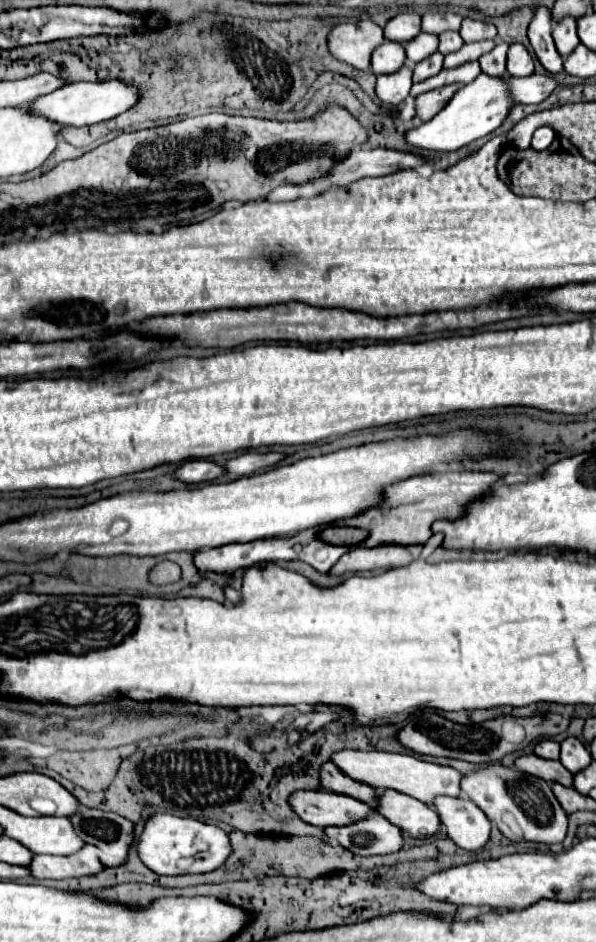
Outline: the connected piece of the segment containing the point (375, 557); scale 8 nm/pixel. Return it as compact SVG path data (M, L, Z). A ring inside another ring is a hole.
M382 544L374 548L352 548L346 552L330 570L330 576L342 576L346 572L364 572L364 570L388 570L398 566L412 564L414 558L402 544Z

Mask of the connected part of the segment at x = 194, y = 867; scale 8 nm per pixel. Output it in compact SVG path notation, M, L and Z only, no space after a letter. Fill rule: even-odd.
M164 812L164 814L154 814L146 822L144 834L140 836L138 850L142 862L150 870L154 870L156 874L176 876L176 874L214 872L232 854L232 844L228 834L214 824L206 824L194 818L180 818Z

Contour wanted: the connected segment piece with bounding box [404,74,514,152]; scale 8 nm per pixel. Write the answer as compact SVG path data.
M480 74L472 84L466 84L464 88L460 88L452 96L452 100L446 104L446 108L442 108L432 120L422 122L420 126L408 130L404 134L404 140L410 146L428 150L428 152L454 152L494 132L502 124L502 120L506 118L512 106L514 104L506 96L506 84L502 82L502 78L490 78L486 74Z

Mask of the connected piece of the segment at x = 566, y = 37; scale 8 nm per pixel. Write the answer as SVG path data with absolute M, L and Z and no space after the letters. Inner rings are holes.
M564 18L564 20L556 22L554 30L552 30L552 36L554 36L556 50L560 52L562 58L566 58L580 44L578 34L576 34L576 20L574 18Z

